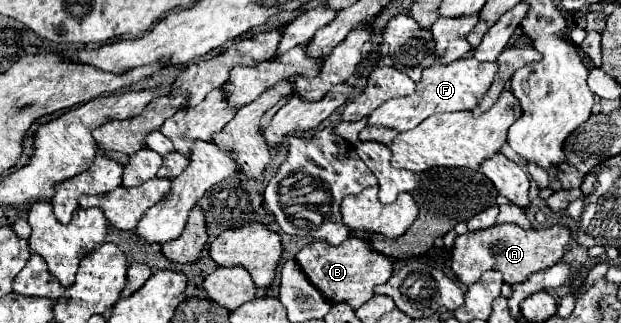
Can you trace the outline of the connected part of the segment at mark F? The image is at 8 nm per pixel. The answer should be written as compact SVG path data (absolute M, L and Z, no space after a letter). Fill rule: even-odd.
M465 58L457 60L449 66L439 66L433 64L425 68L421 82L417 84L415 94L403 96L403 98L391 98L385 104L381 104L377 110L373 110L367 116L369 126L381 126L381 128L393 128L397 132L407 132L419 126L425 118L441 112L461 112L461 110L473 110L489 86L493 84L497 74L497 64L495 62L485 62L477 64L475 58Z

